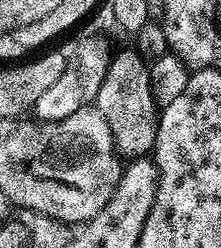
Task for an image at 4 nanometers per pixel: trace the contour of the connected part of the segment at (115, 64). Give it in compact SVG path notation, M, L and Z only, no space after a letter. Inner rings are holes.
M117 49L112 55L102 88L98 88L94 106L102 112L116 141L116 149L125 159L143 158L153 153L156 144L158 107L152 95L152 81L148 75L149 63L135 49Z

